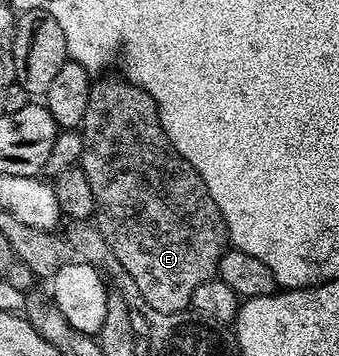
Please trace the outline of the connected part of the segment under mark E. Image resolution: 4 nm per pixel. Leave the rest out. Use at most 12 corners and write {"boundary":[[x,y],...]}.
{"boundary":[[124,76],[90,84],[96,227],[156,311],[218,276],[225,220]]}

